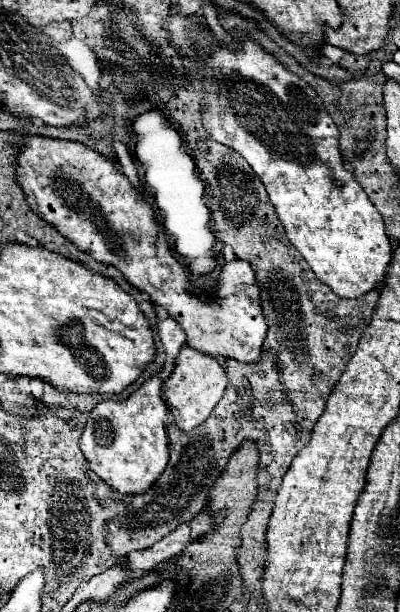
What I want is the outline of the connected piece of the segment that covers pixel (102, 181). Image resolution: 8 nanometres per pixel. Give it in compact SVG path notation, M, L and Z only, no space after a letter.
M22 135L22 147L16 157L16 181L26 195L26 201L34 213L38 213L44 221L54 225L64 237L68 237L80 251L92 253L92 257L100 263L114 265L130 285L138 291L148 293L152 303L164 307L168 315L184 329L186 343L206 355L212 357L232 357L242 363L254 363L260 359L262 343L266 337L266 321L260 307L260 291L254 279L252 265L242 259L234 259L224 263L218 281L216 295L210 299L200 299L190 291L190 271L186 265L178 261L174 255L164 231L156 229L154 209L148 201L144 201L142 193L132 187L128 177L120 173L112 159L102 153L86 147L78 141L52 139L42 135Z

